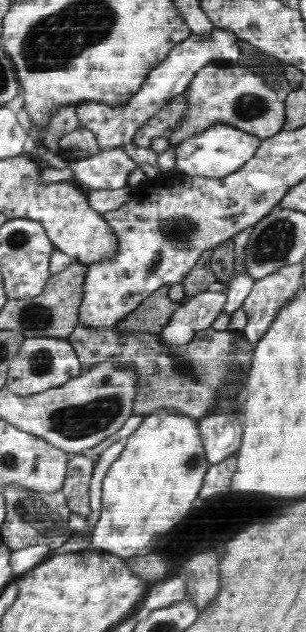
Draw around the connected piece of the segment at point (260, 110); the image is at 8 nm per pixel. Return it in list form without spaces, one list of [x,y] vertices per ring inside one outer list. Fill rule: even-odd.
[[[209,63],[201,67],[181,96],[185,98],[185,109],[181,111],[177,121],[167,129],[169,133],[165,138],[169,141],[169,147],[157,154],[159,173],[176,170],[178,147],[213,126],[225,123],[229,127],[264,140],[280,132],[285,121],[285,108],[283,102],[277,98],[277,91],[269,88],[263,78],[241,65],[221,67]]]

